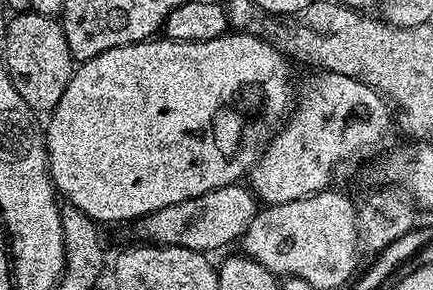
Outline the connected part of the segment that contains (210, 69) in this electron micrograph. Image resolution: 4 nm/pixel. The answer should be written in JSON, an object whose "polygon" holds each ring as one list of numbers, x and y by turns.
{"polygon":[[236,31,224,33,219,39,206,41,150,39,135,42,133,45,111,47,89,60,82,60,74,68,71,83,67,83,67,91,63,91,63,99,59,99,53,112,48,114,47,124,43,129,45,150,49,156,49,178,53,181,53,188,68,204,83,211,83,215,87,215,92,221,106,223,105,221,136,222,163,207,207,195,207,191,215,191,219,187,238,184,261,158,266,144,272,141,273,134,285,124,291,112,295,89,293,93,289,86,289,66,291,65,286,56,264,38]]}

